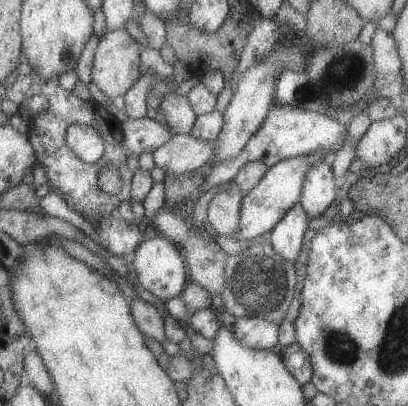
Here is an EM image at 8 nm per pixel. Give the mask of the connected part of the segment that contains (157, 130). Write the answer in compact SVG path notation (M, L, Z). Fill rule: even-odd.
M144 116L140 119L127 117L121 120L123 139L119 147L124 157L127 155L142 155L144 151L155 152L166 141L170 141L173 132L158 119Z

